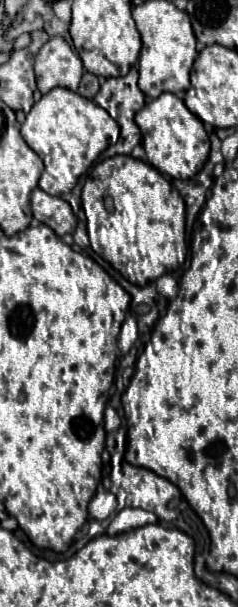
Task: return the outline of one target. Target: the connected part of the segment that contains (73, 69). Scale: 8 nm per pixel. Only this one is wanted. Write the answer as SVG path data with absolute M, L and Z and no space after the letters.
M51 37L35 57L37 87L49 93L53 87L75 91L83 75L83 63L63 37Z

